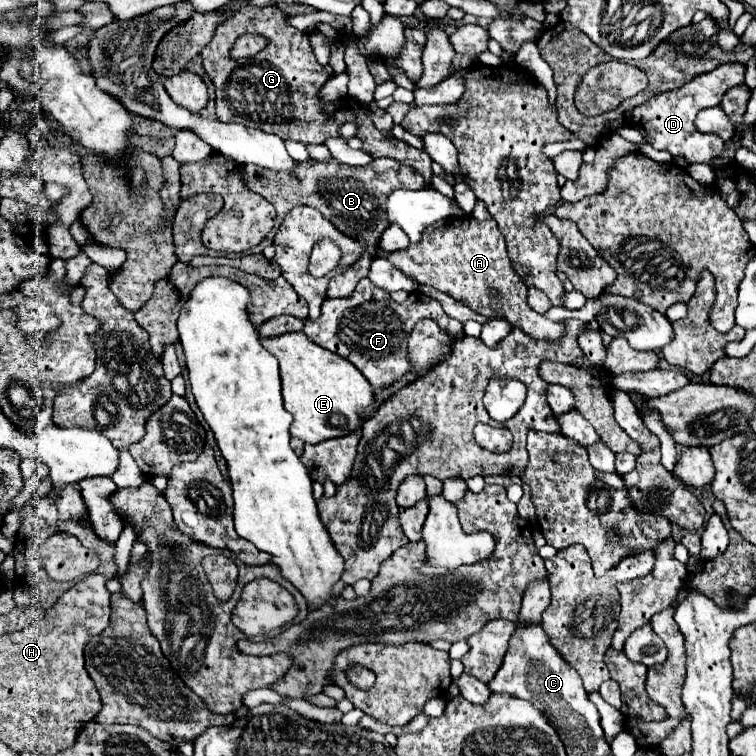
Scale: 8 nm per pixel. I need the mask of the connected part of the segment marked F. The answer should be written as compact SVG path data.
M362 278L354 294L348 298L326 298L320 318L316 322L306 320L304 332L318 346L350 360L374 390L384 390L410 372L410 358L406 352L406 318L432 318L442 330L448 332L450 338L460 338L464 334L464 324L450 318L438 300L432 300L430 296L416 290L410 292L406 302L398 304L390 298L388 292L374 286L368 278Z

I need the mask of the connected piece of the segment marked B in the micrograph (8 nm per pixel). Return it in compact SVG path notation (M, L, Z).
M380 158L372 160L370 164L362 168L354 166L344 166L338 160L330 162L300 162L294 174L284 174L284 172L274 172L268 168L258 168L258 166L244 166L244 180L250 190L262 194L266 200L270 200L278 212L276 226L280 226L282 218L294 208L294 206L310 206L320 210L338 230L344 234L364 240L368 248L372 250L382 232L390 226L386 220L386 198L390 192L398 188L408 188L416 190L424 186L422 176L406 168L404 164L392 160L392 158Z

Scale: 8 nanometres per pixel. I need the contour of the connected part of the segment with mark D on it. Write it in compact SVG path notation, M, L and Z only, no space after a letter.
M722 64L712 72L696 76L696 80L686 82L682 88L674 92L664 92L662 96L652 96L646 104L634 108L632 122L642 132L646 142L656 150L666 150L672 156L684 156L690 164L712 164L714 158L722 156L724 142L714 134L700 134L694 126L694 118L702 108L710 108L720 104L726 90L744 82L744 66L742 64Z

